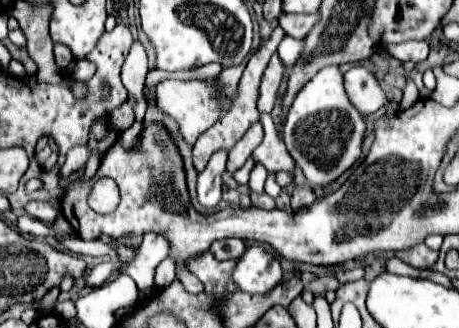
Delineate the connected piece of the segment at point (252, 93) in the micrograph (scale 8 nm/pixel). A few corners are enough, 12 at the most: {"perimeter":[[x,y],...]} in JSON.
{"perimeter":[[278,27],[250,57],[230,111],[198,137],[192,163],[204,171],[258,121],[260,79],[278,43]]}

